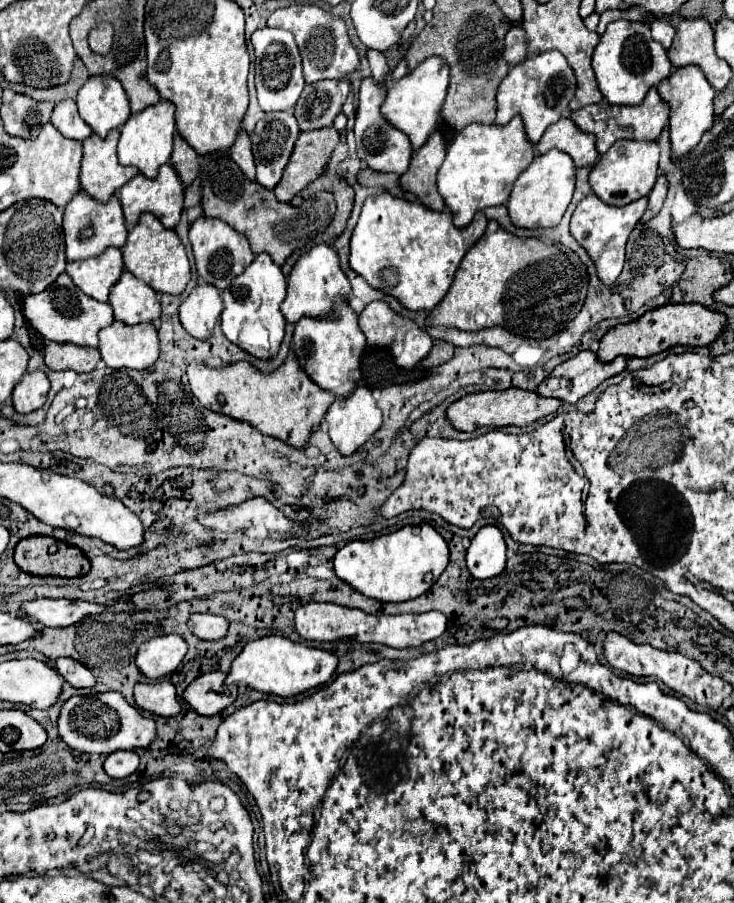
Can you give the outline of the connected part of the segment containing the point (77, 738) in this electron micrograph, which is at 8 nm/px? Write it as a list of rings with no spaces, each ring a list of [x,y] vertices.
[[[121,692],[73,696],[65,702],[59,716],[59,734],[63,742],[87,754],[111,754],[115,750],[135,750],[147,748],[157,738],[157,724],[145,718],[137,708],[133,708]]]

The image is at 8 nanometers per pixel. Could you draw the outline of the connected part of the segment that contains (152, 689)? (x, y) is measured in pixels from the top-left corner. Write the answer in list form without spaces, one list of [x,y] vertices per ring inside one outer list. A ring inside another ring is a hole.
[[[169,680],[137,684],[135,702],[139,708],[153,712],[157,716],[175,716],[181,712],[181,704],[177,700],[177,690]]]

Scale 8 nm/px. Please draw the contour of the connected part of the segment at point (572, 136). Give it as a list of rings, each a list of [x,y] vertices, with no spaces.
[[[563,116],[559,122],[545,130],[543,138],[537,142],[535,152],[545,154],[551,148],[567,152],[577,168],[593,166],[599,156],[595,150],[593,134],[581,134],[581,130],[577,130],[577,126],[573,126],[567,116]]]

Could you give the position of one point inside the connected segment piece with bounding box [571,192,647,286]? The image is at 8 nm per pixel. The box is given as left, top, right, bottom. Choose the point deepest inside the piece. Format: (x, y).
(603, 231)

